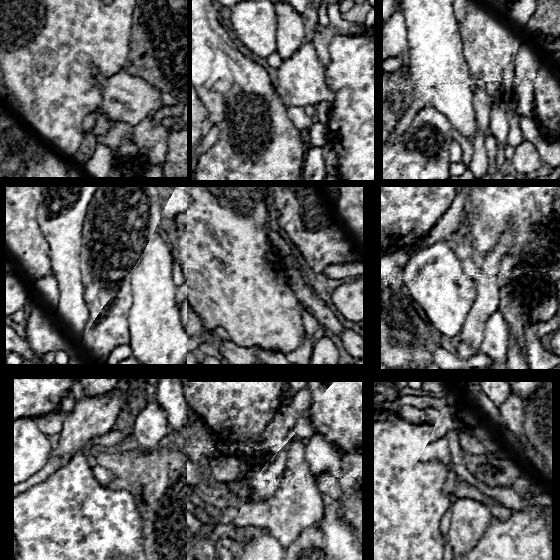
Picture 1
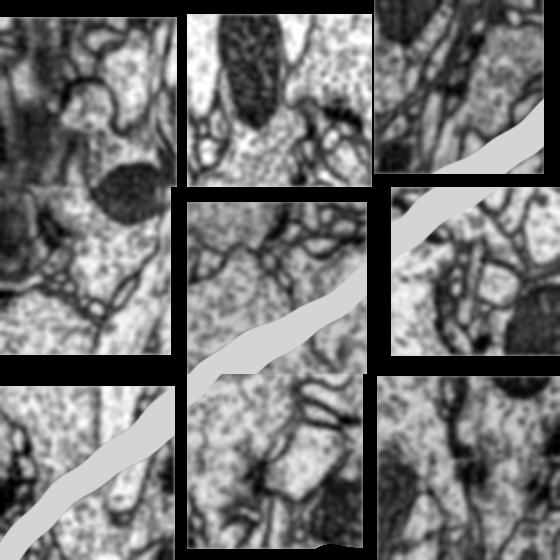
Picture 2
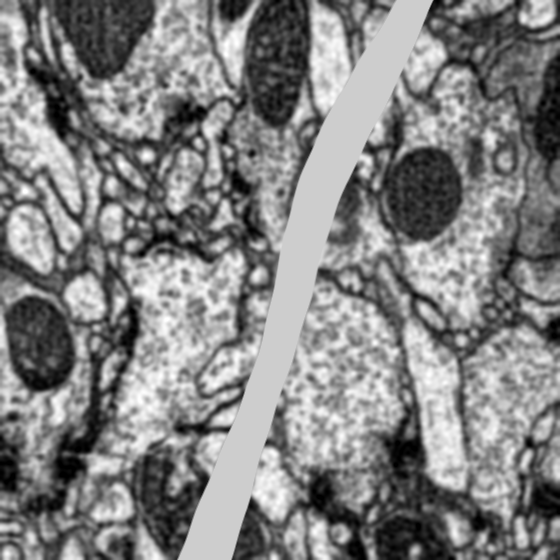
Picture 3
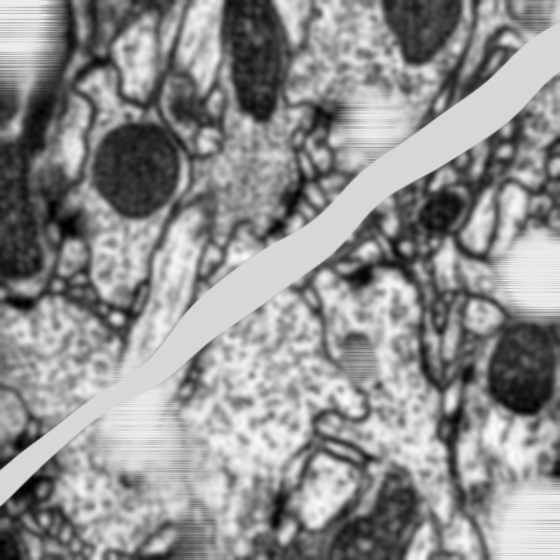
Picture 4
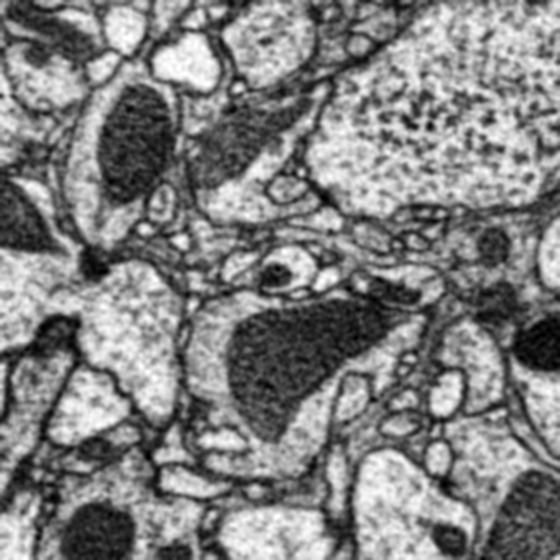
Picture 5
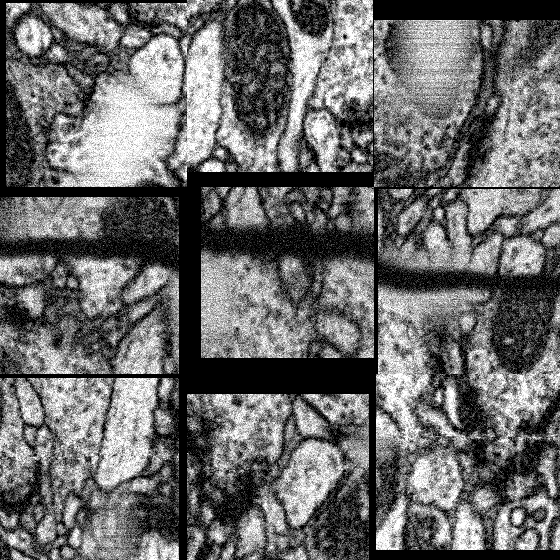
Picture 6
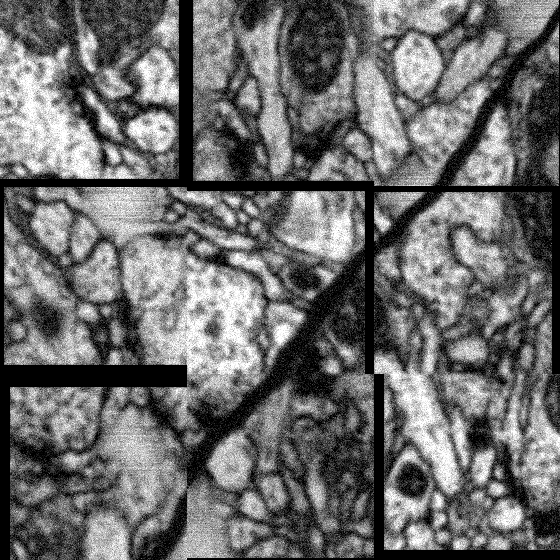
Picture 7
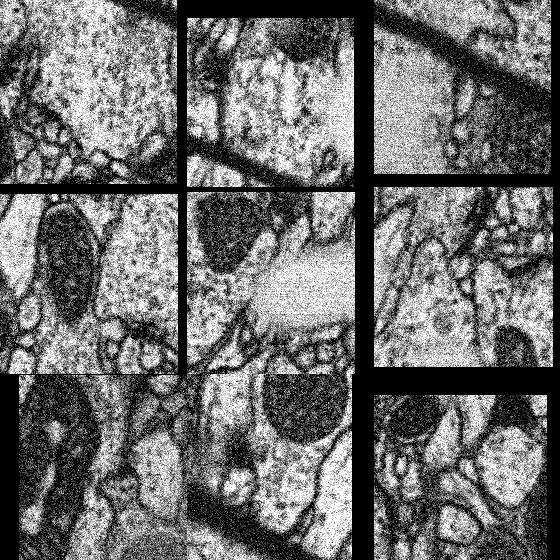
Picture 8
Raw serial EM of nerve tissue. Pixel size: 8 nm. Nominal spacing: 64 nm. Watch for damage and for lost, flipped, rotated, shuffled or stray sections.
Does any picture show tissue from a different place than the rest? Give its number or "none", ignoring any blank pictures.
5

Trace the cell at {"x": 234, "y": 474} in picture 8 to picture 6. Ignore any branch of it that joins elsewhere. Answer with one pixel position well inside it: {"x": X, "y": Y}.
{"x": 59, "y": 279}

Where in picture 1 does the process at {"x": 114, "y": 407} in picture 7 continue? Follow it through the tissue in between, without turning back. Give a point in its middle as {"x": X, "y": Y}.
{"x": 314, "y": 171}

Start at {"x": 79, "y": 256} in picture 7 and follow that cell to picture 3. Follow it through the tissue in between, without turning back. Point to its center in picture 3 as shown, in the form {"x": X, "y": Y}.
{"x": 68, "y": 233}

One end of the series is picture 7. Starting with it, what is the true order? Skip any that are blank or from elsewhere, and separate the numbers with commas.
7, 1, 6, 3, 2, 4, 8

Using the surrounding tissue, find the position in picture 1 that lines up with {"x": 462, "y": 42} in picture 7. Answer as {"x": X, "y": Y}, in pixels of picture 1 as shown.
{"x": 66, "y": 426}

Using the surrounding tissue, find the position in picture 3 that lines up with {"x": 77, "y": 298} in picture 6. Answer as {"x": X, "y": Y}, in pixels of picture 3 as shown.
{"x": 497, "y": 316}

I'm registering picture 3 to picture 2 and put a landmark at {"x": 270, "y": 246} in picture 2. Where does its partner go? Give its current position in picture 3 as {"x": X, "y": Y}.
{"x": 258, "y": 248}

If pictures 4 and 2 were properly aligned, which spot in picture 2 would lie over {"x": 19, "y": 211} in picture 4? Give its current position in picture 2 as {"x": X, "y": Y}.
{"x": 12, "y": 217}

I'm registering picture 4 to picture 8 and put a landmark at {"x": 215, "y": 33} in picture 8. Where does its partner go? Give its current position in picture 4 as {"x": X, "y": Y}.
{"x": 439, "y": 390}

